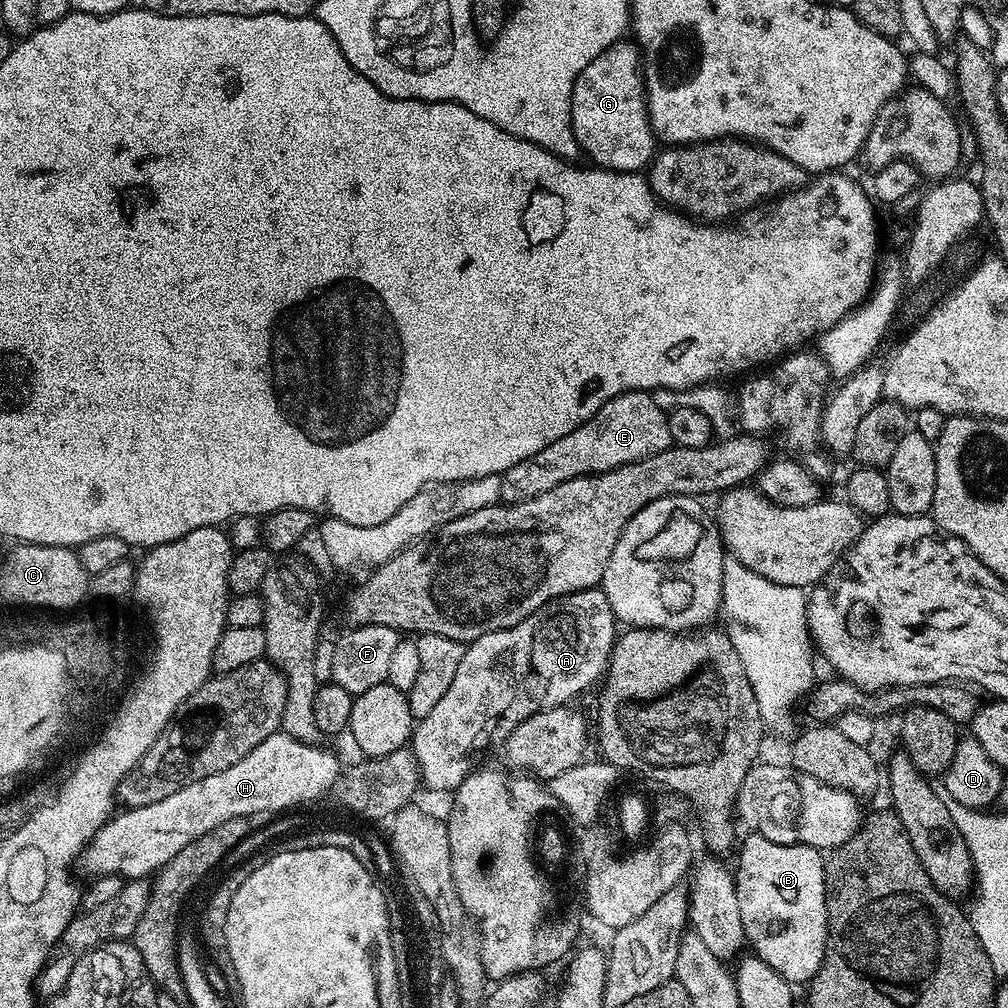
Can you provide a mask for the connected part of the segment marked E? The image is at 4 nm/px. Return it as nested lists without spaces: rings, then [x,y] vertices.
[[[629,390],[606,402],[606,406],[602,406],[586,422],[582,422],[578,430],[570,430],[570,434],[558,438],[558,442],[550,442],[550,446],[538,450],[538,454],[534,454],[529,460],[524,460],[504,471],[500,476],[500,500],[505,504],[517,504],[538,494],[546,494],[554,490],[554,486],[562,486],[562,482],[567,480],[579,476],[598,476],[601,472],[609,472],[633,464],[644,460],[647,456],[665,452],[671,447],[673,443],[668,429],[667,415],[658,406],[654,406],[651,395],[647,391]]]

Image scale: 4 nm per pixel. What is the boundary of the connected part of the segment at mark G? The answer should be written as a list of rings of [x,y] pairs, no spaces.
[[[617,42],[598,54],[574,82],[572,91],[572,129],[580,151],[589,156],[593,165],[608,168],[611,172],[640,172],[649,167],[653,159],[652,127],[648,124],[648,106],[644,98],[642,56],[635,43]]]

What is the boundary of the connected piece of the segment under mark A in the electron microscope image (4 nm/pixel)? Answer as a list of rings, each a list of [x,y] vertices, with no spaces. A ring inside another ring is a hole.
[[[599,587],[585,588],[583,592],[571,592],[565,596],[560,596],[557,600],[551,600],[549,604],[542,605],[537,612],[530,614],[526,618],[522,618],[522,622],[518,622],[518,626],[513,628],[503,628],[502,630],[494,630],[490,634],[482,634],[482,638],[471,641],[465,647],[462,654],[462,662],[458,665],[458,670],[454,674],[454,682],[450,682],[450,690],[446,690],[443,698],[434,706],[434,710],[430,710],[430,714],[426,714],[426,718],[422,718],[415,725],[410,741],[410,751],[413,758],[418,762],[420,767],[420,779],[423,787],[433,788],[436,792],[455,793],[460,783],[464,781],[470,771],[468,765],[468,755],[476,748],[476,739],[485,732],[486,735],[492,736],[504,724],[503,731],[505,733],[512,732],[514,726],[518,726],[522,722],[526,722],[526,718],[530,718],[536,712],[543,712],[545,708],[559,708],[572,702],[579,692],[584,692],[592,683],[599,681],[605,675],[608,666],[608,657],[612,655],[612,646],[618,639],[618,621],[610,602],[604,597],[603,591]]]

